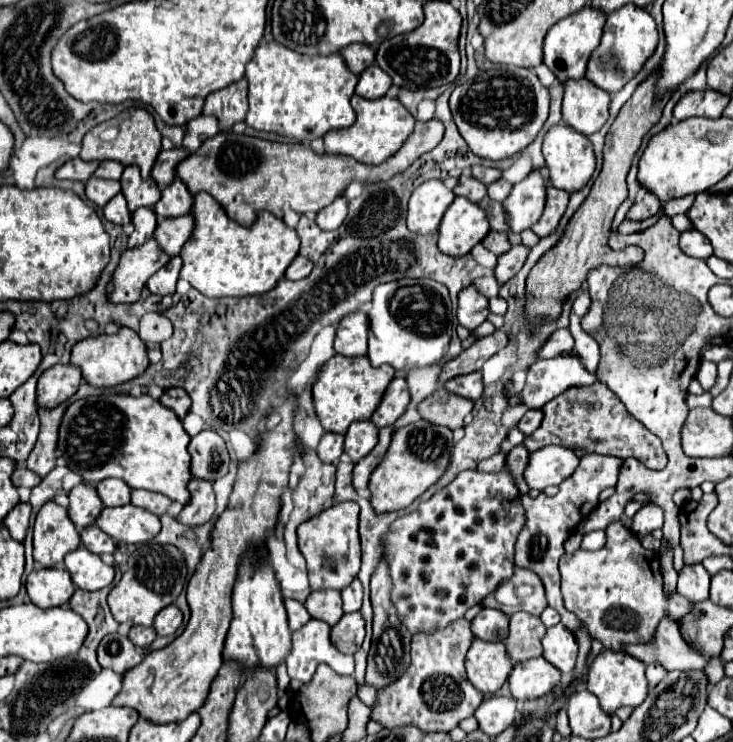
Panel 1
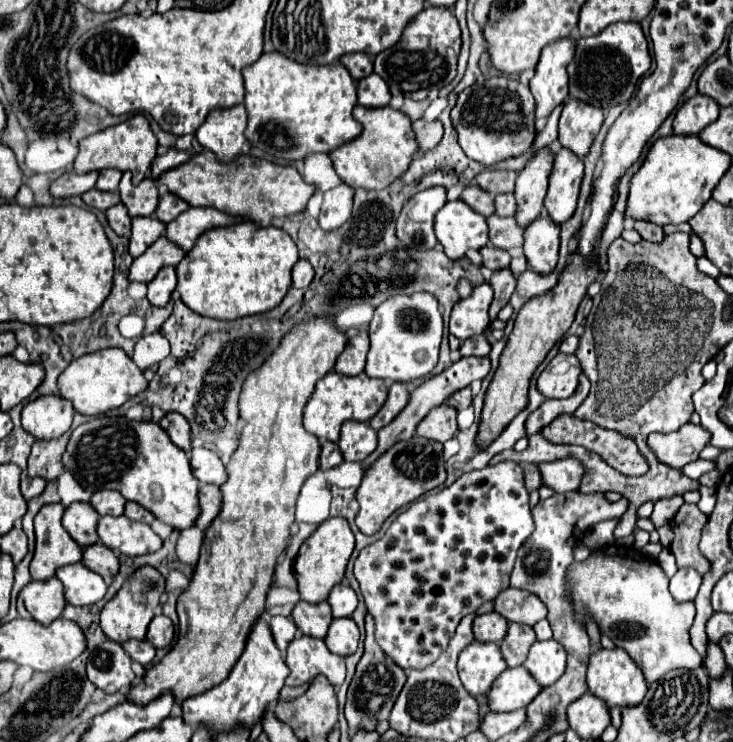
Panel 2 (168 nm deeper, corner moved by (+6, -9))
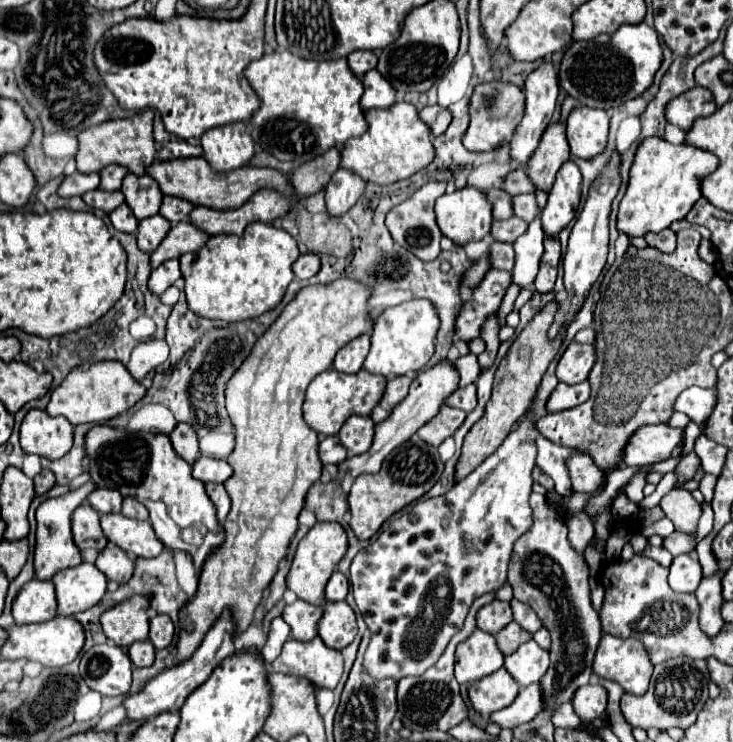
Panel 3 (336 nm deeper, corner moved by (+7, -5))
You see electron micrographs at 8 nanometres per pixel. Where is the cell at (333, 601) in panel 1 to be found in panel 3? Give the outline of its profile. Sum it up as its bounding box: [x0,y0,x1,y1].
[283,600,323,640]

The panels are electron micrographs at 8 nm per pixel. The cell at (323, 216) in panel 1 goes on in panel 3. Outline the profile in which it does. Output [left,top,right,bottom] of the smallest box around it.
[325,168,365,216]

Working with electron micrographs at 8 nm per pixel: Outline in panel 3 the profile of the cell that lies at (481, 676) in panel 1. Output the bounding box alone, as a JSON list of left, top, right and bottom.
[455,628,503,684]

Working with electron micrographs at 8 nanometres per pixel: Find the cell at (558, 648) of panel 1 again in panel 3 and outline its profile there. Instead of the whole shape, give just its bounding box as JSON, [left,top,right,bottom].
[505,640,549,686]

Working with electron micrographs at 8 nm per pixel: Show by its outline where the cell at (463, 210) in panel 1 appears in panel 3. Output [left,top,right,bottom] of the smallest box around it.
[435,188,491,246]

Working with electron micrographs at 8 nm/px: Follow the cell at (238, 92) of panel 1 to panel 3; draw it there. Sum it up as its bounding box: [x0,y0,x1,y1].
[201,124,253,172]

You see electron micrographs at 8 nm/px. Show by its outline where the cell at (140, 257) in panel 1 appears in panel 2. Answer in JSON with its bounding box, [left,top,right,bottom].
[130,236,186,284]

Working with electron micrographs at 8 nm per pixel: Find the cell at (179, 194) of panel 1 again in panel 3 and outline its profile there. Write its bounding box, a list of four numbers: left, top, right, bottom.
[161,196,193,224]

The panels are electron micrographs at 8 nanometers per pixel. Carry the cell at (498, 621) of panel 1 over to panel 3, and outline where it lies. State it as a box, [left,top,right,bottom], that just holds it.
[477,600,513,634]

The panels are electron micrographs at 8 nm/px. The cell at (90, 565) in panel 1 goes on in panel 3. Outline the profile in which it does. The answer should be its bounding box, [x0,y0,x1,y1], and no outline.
[53,562,107,616]

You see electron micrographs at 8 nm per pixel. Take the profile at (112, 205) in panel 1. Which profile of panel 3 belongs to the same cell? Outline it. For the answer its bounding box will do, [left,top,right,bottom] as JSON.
[109,204,139,234]

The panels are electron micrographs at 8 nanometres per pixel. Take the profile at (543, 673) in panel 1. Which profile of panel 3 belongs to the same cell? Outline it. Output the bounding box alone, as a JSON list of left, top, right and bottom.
[469,668,521,716]

